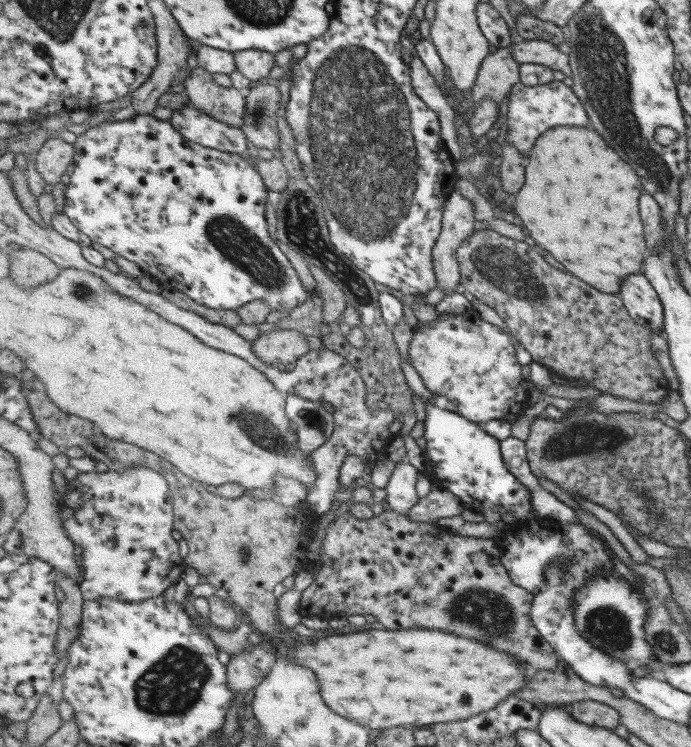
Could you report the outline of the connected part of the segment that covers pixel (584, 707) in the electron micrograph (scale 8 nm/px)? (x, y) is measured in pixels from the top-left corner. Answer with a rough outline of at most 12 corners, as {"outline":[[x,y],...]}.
{"outline":[[586,700],[568,706],[587,726],[615,731],[621,713],[607,703]]}

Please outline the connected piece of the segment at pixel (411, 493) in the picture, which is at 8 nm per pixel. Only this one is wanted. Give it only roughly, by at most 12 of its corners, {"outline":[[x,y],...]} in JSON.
{"outline":[[399,461],[385,505],[401,515],[419,502],[419,469]]}

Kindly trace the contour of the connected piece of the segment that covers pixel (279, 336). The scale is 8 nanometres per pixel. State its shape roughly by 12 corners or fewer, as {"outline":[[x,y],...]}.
{"outline":[[295,330],[260,334],[254,352],[273,367],[298,363],[311,350]]}

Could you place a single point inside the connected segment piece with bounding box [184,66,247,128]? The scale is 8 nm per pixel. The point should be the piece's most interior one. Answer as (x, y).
(229, 104)

